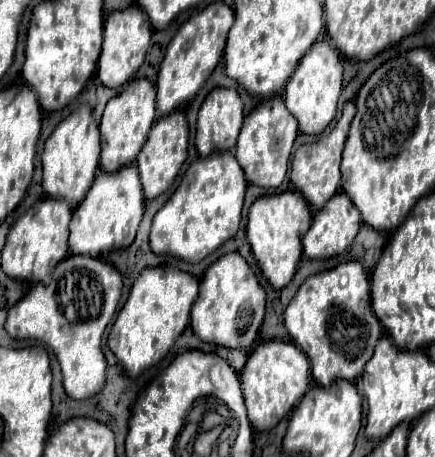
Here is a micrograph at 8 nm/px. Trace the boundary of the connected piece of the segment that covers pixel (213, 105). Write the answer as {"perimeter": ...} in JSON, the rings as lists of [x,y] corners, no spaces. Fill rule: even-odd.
{"perimeter":[[[216,87],[204,99],[198,113],[196,149],[202,157],[214,149],[226,151],[236,145],[244,119],[244,105],[236,87]]]}

